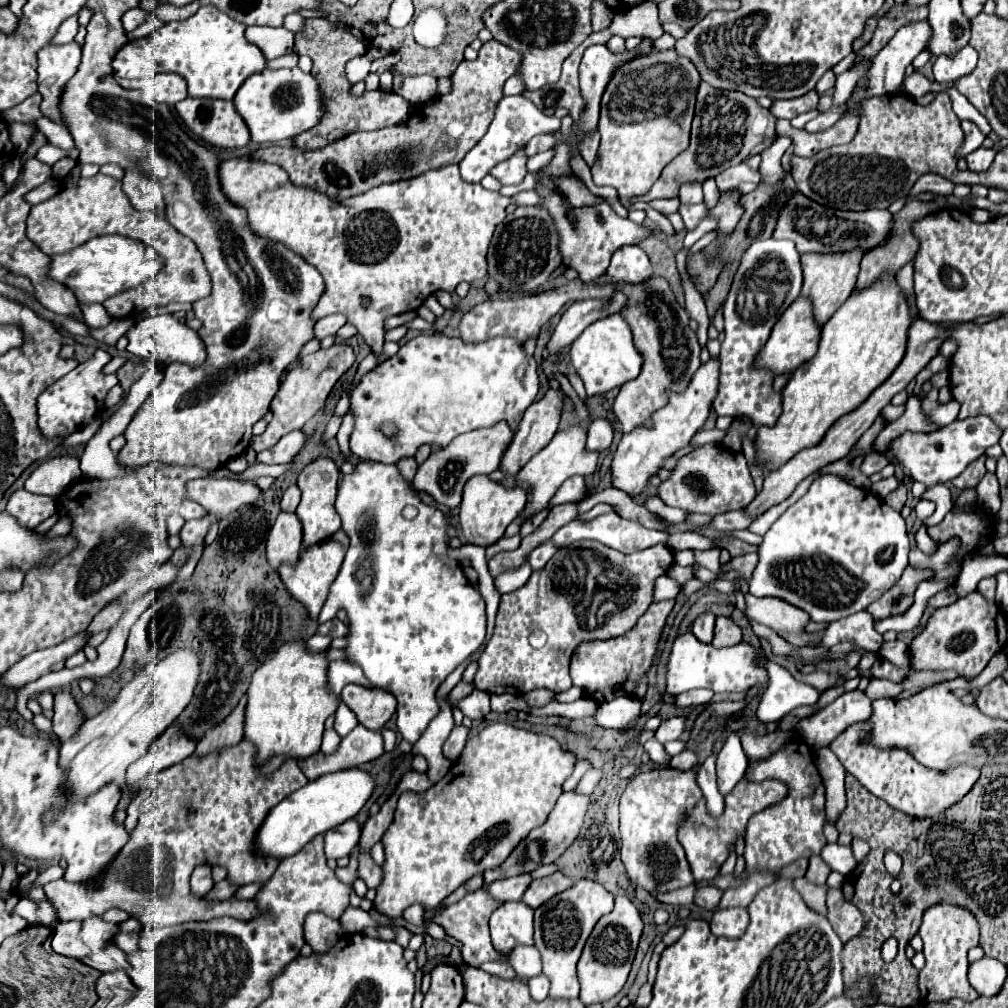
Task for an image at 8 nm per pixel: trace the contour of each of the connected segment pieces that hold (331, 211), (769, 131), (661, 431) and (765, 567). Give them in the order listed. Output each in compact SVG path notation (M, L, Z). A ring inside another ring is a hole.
M236 157L236 159L228 159L228 161L222 161L220 165L220 183L222 183L222 191L228 195L228 199L232 199L232 203L244 207L248 211L248 221L250 221L250 227L258 233L258 235L264 235L272 241L280 241L284 243L288 249L292 249L294 253L298 253L300 257L304 257L310 265L314 265L320 275L324 277L324 283L326 283L326 291L314 311L314 319L322 319L326 315L332 315L332 313L344 313L348 315L348 323L352 323L358 333L364 337L364 341L372 347L372 353L376 355L378 359L378 365L384 363L388 359L388 355L384 353L384 319L386 317L392 317L392 315L400 315L400 313L406 313L406 311L416 311L434 291L442 289L442 291L448 291L448 293L454 293L454 289L458 287L458 283L462 281L468 281L472 283L474 279L482 279L486 277L488 273L488 263L486 263L486 253L488 253L488 247L490 247L490 241L492 241L492 235L494 235L494 229L500 221L504 221L506 217L506 207L512 203L508 197L502 197L500 193L496 191L488 191L484 189L480 183L466 183L462 177L460 177L460 171L458 171L458 165L448 165L448 167L442 167L442 169L436 169L436 171L428 171L420 177L414 177L414 179L408 179L408 181L396 181L396 183L386 183L386 185L378 185L378 187L372 187L370 191L366 193L360 193L360 195L354 195L354 197L348 197L348 199L328 199L326 193L320 193L320 191L314 191L310 187L298 187L294 183L290 183L290 177L288 173L278 167L278 165L272 165L272 163L264 163L260 159L246 159L246 157ZM362 299L368 299L368 307L362 305Z
M700 83L698 89L698 113L692 121L692 135L690 145L684 149L660 175L660 179L654 183L654 187L636 199L630 199L630 203L642 201L654 201L654 199L672 199L678 197L678 191L684 183L704 183L710 177L716 177L724 169L738 165L744 161L744 157L756 147L756 143L762 143L766 137L772 137L776 133L774 129L776 117L758 105L754 97L748 97L740 91L722 91L708 83Z
M718 359L704 363L700 371L696 371L692 383L688 385L688 391L670 395L670 403L652 417L654 419L652 429L638 427L636 431L626 433L610 465L612 487L628 493L630 497L644 495L650 477L658 475L658 471L664 467L664 459L672 457L678 449L686 447L692 435L704 425L712 407L712 399L716 395L716 383L718 383Z
M824 475L818 477L808 493L788 507L764 535L764 541L758 547L758 565L748 583L750 593L754 597L778 597L800 607L810 615L810 621L834 623L864 611L872 601L880 599L884 591L896 585L908 565L908 549L906 523L898 511L870 491L852 487L834 475Z

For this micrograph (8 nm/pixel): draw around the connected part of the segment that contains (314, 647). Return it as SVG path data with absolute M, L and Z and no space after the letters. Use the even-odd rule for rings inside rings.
M315 634L310 639L307 640L308 651L318 652L326 650L331 642L332 642L331 637Z

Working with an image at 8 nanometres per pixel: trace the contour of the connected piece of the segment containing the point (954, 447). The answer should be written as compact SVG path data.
M976 417L966 421L954 421L942 431L934 431L932 435L902 435L900 439L892 441L890 453L902 463L906 473L914 479L924 483L926 487L934 487L938 483L946 483L960 475L968 463L976 461L988 447L996 445L1002 437L1002 429L988 417Z

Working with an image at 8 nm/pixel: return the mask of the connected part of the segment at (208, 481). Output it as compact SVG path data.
M202 477L186 483L188 497L200 503L206 511L228 515L242 505L254 503L260 497L260 489L252 483L240 483L234 479Z

